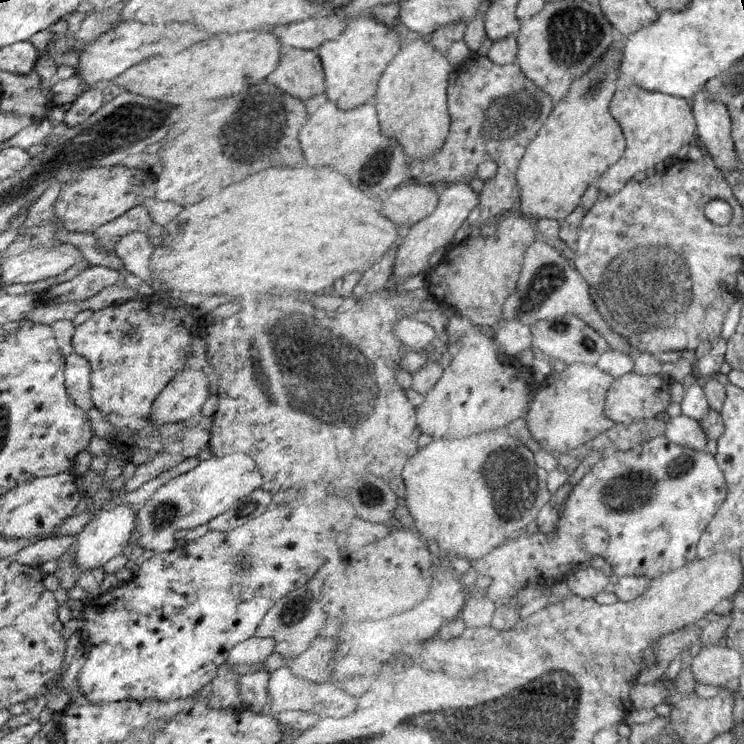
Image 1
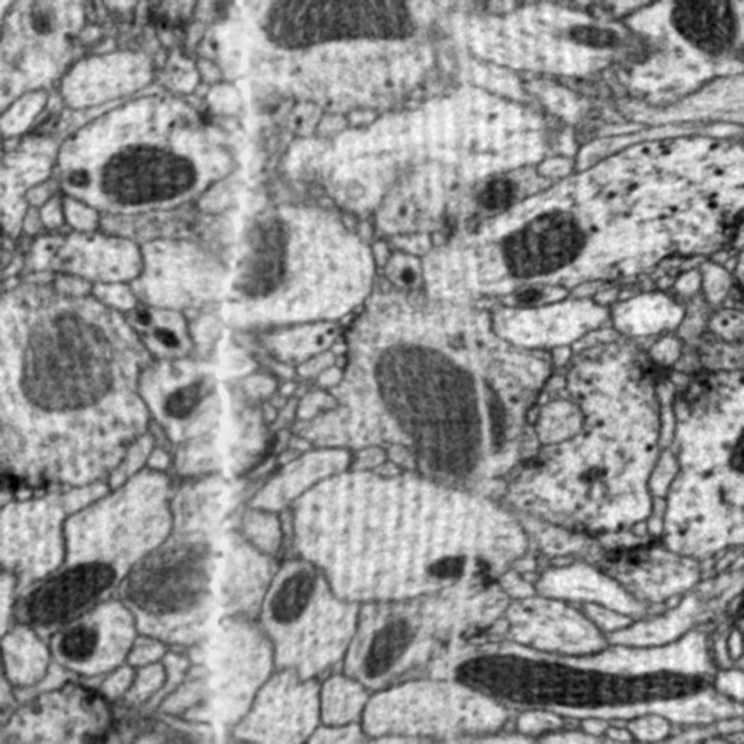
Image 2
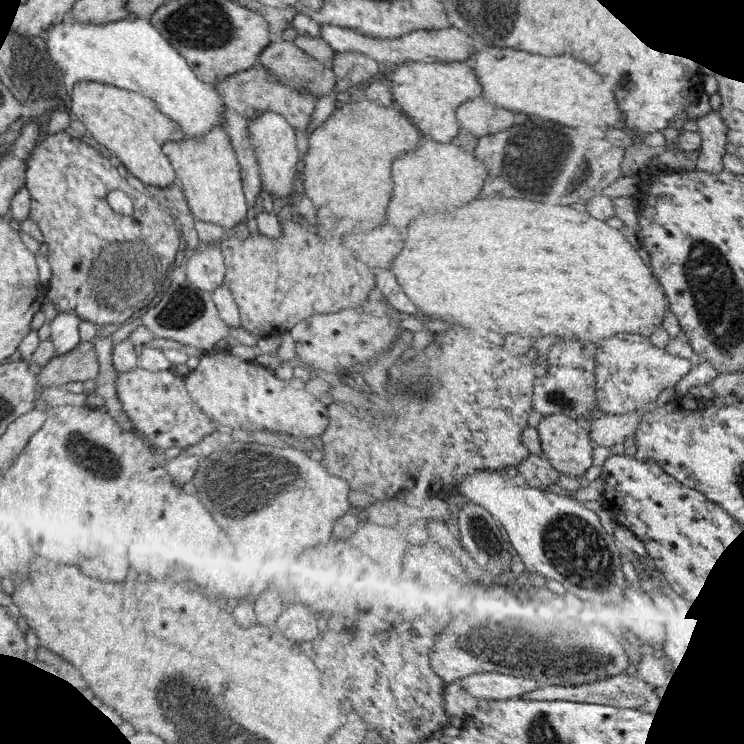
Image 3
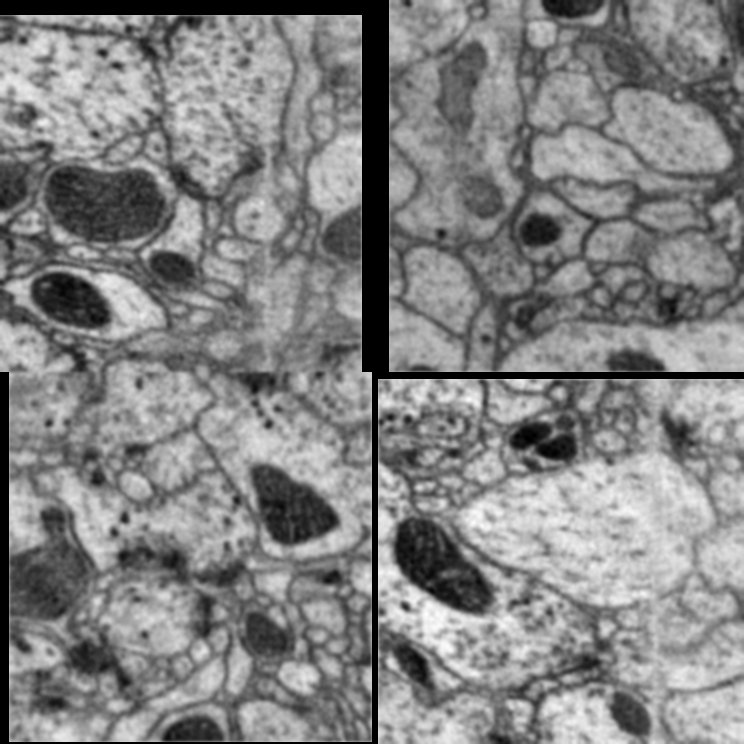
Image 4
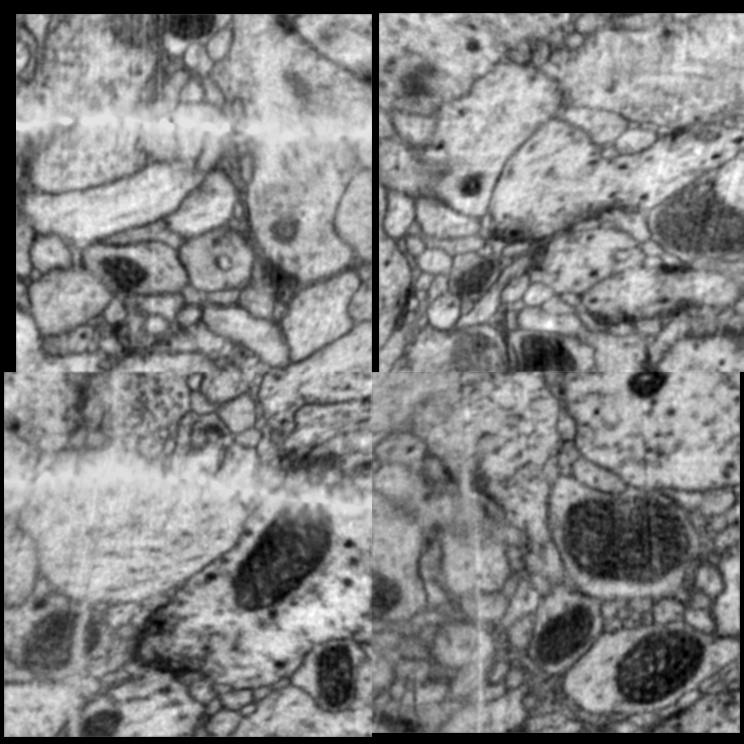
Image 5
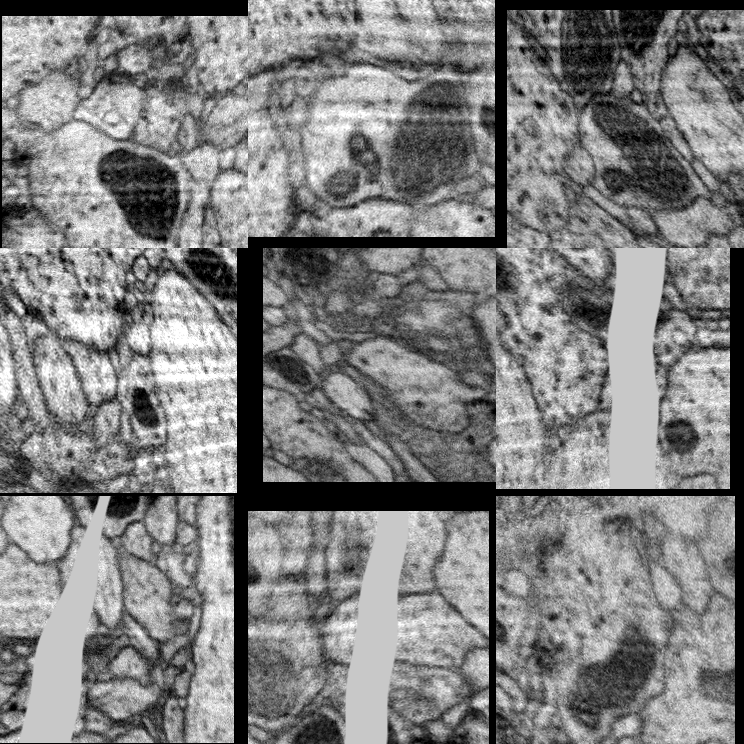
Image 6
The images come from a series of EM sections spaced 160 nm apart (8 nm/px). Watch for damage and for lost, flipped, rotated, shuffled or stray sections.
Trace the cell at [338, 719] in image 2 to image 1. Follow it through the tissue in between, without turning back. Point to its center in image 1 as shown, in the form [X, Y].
[301, 72]

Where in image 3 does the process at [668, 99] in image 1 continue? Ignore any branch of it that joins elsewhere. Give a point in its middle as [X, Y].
[126, 123]

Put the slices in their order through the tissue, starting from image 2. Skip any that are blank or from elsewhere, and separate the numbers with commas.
2, 1, 3, 5, 4, 6

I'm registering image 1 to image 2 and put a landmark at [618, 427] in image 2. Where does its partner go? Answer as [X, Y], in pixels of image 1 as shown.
[130, 399]

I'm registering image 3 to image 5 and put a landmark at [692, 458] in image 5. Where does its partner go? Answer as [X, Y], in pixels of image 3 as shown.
[600, 738]

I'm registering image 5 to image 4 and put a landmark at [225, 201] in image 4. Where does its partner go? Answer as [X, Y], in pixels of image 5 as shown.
[514, 535]

